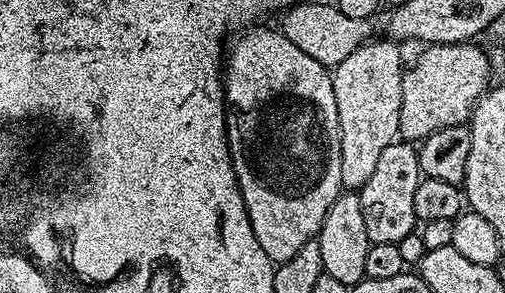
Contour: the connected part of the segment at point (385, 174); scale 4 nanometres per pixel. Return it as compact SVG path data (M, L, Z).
M393 142L386 146L374 169L374 174L370 174L370 178L358 190L360 216L364 220L364 229L368 235L369 244L377 244L378 242L400 244L402 238L406 238L406 234L417 231L418 221L414 214L414 193L418 190L421 179L420 153L411 143Z

